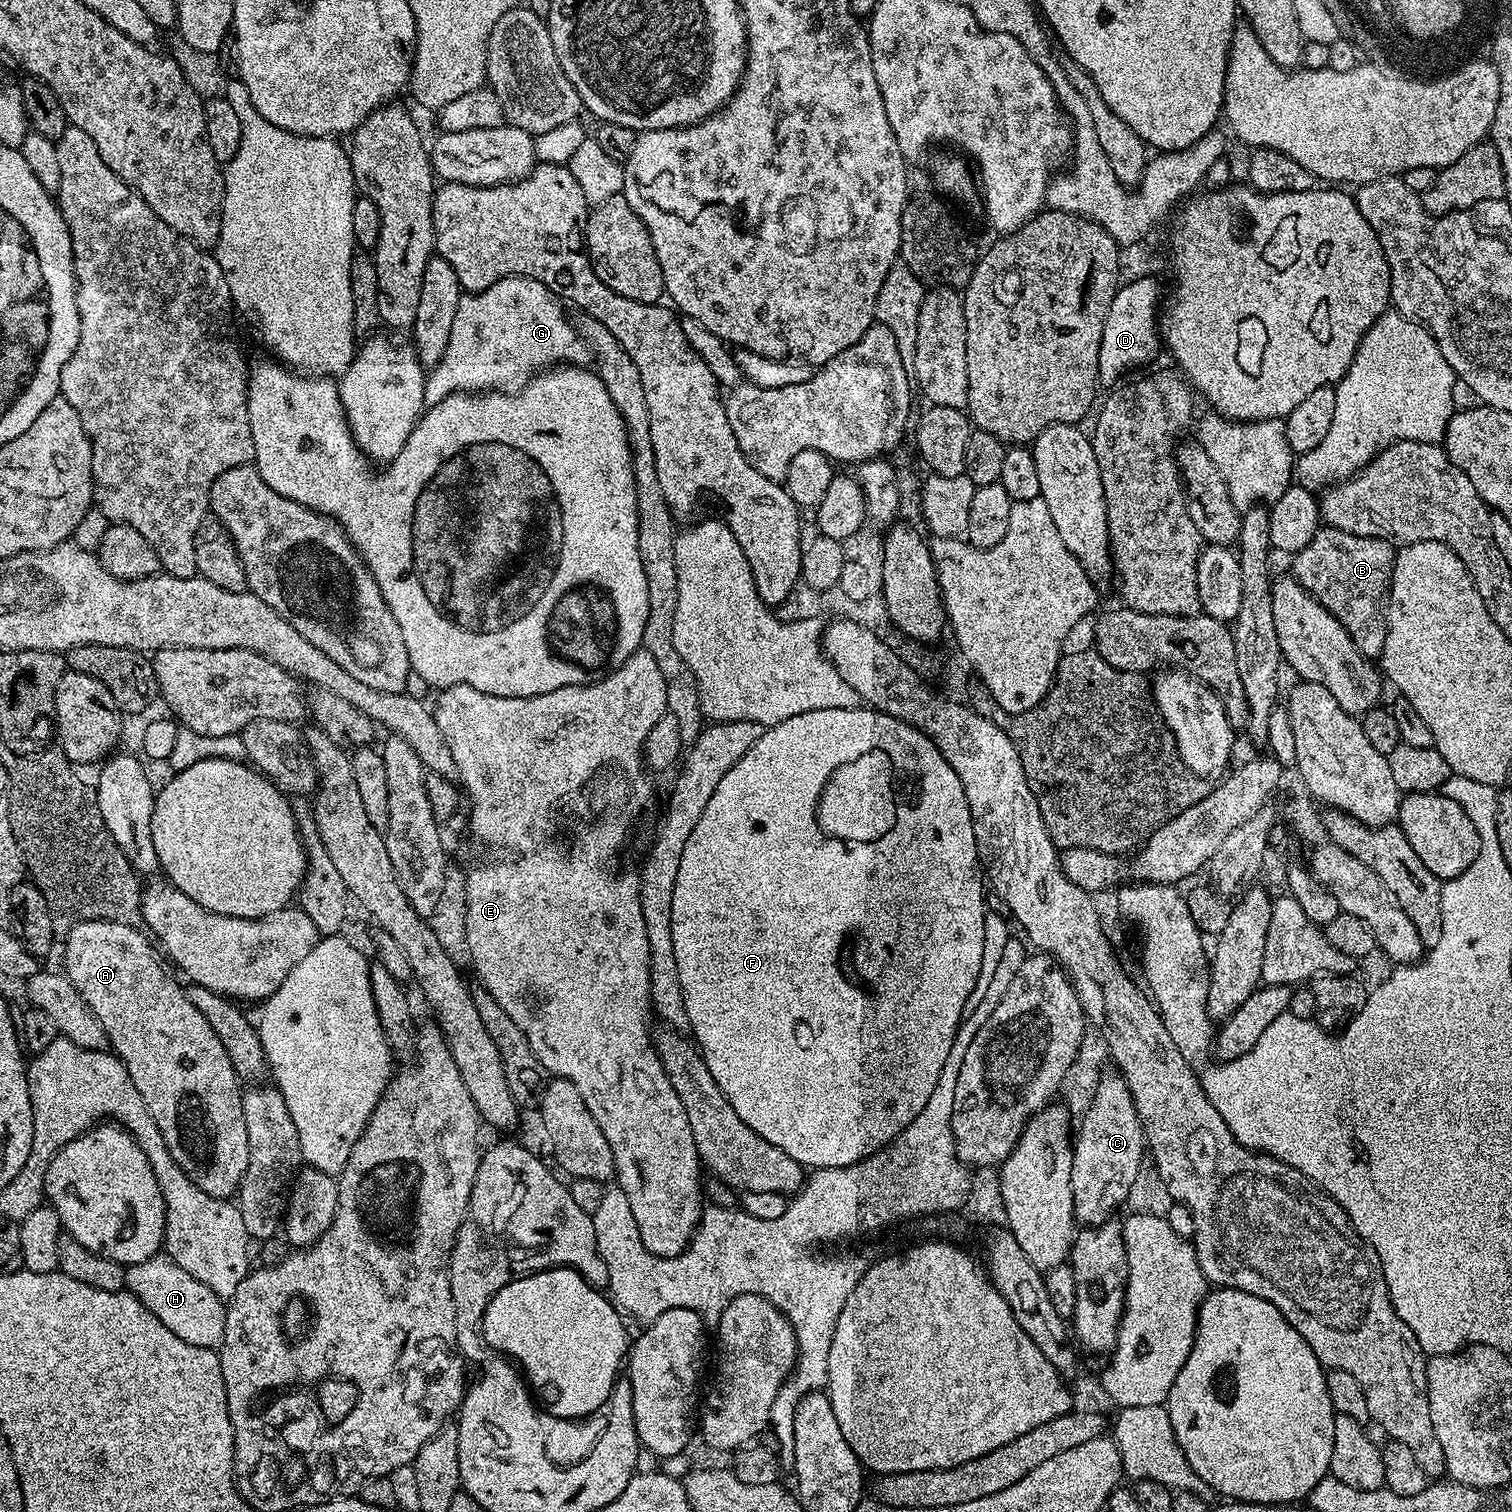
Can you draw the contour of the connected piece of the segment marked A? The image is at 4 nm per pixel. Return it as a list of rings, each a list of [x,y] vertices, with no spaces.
[[[95,920],[92,924],[84,924],[84,927],[71,931],[68,939],[64,941],[62,944],[62,949],[64,949],[62,968],[70,983],[78,990],[78,994],[82,994],[82,998],[90,1006],[90,1010],[96,1015],[98,1022],[102,1022],[102,1030],[106,1030],[111,1051],[126,1066],[134,1086],[138,1086],[138,1094],[142,1094],[142,1102],[146,1102],[146,1110],[150,1110],[154,1122],[158,1122],[158,1130],[162,1130],[162,1138],[166,1138],[166,1146],[170,1150],[174,1162],[178,1162],[178,1166],[182,1166],[186,1178],[190,1178],[190,1182],[194,1182],[194,1186],[198,1186],[198,1190],[206,1190],[206,1194],[219,1200],[226,1200],[239,1193],[250,1154],[250,1148],[246,1142],[246,1114],[242,1114],[242,1081],[236,1075],[234,1066],[230,1062],[230,1054],[226,1054],[226,1046],[222,1046],[220,1032],[215,1032],[210,1027],[210,1022],[206,1022],[206,1018],[202,1018],[202,1014],[198,1014],[198,1006],[194,1006],[194,1002],[190,1002],[188,993],[182,984],[180,988],[179,982],[160,965],[160,960],[156,957],[151,943],[153,944],[153,941],[145,933],[130,930],[130,926],[122,926],[118,922]]]

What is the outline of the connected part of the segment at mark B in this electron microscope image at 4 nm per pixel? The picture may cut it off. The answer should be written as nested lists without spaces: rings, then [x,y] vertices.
[[[1321,526],[1307,546],[1291,557],[1290,572],[1323,608],[1338,618],[1360,653],[1376,658],[1384,651],[1388,633],[1388,590],[1396,554],[1397,549],[1388,540]]]

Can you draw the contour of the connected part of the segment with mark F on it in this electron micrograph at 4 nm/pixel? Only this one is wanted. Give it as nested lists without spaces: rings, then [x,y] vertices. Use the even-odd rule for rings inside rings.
[[[867,706],[842,710],[806,710],[806,714],[798,714],[767,727],[755,746],[722,776],[717,789],[710,796],[710,802],[706,802],[706,810],[702,810],[702,818],[698,818],[694,830],[690,830],[690,841],[694,842],[694,852],[696,848],[696,861],[686,858],[678,866],[680,873],[678,878],[674,878],[672,903],[673,921],[679,927],[681,924],[684,929],[681,932],[680,929],[673,931],[672,937],[688,1028],[691,1039],[700,1049],[700,1057],[706,1062],[710,1074],[714,1074],[718,1090],[722,1090],[730,1106],[734,1106],[734,1114],[738,1114],[738,1118],[742,1118],[742,1122],[746,1122],[746,1126],[750,1126],[754,1134],[766,1138],[766,1142],[778,1146],[778,1150],[786,1150],[786,1154],[790,1154],[794,1162],[800,1163],[800,1156],[820,1156],[820,1160],[828,1156],[828,1160],[844,1160],[844,1166],[858,1162],[856,1156],[860,1158],[860,1136],[864,1136],[868,1128],[875,1128],[872,1136],[878,1136],[884,1126],[886,1114],[882,1098],[892,1096],[892,1088],[884,1076],[896,1076],[899,1072],[902,1080],[908,1078],[908,1086],[912,1088],[928,1074],[942,1074],[942,1066],[946,1066],[946,1054],[950,1054],[954,1034],[981,983],[980,971],[984,968],[986,880],[982,875],[980,855],[976,849],[974,822],[970,818],[966,790],[962,790],[958,774],[954,774],[950,762],[942,758],[934,741],[905,720]],[[828,762],[848,762],[848,766],[844,766],[834,776],[832,794],[828,794]],[[732,896],[736,896],[736,908],[740,908],[740,916],[736,916],[736,920],[740,920],[740,936],[748,936],[748,928],[752,928],[752,916],[748,916],[748,912],[760,912],[760,916],[776,916],[776,912],[780,912],[780,904],[788,908],[788,926],[784,936],[773,940],[732,940],[732,932],[728,932],[728,916],[720,916],[720,912],[732,912]],[[854,981],[864,981],[865,984],[874,986],[874,991],[866,992],[863,988],[854,988]],[[898,996],[904,996],[904,1003],[896,1000]],[[898,1036],[914,1042],[912,1048],[900,1046],[900,1052],[904,1052],[904,1049],[908,1049],[908,1052],[912,1050],[912,1056],[916,1056],[918,1060],[910,1066],[895,1064],[897,1070],[894,1070],[893,1067],[888,1068],[890,1064],[888,1060],[884,1060],[884,1056],[892,1056],[892,1044],[896,1044]],[[724,1040],[747,1040],[753,1047],[742,1052],[724,1052]],[[756,1046],[760,1046],[760,1056],[792,1056],[785,1047],[790,1047],[792,1052],[796,1052],[796,1056],[800,1056],[800,1052],[808,1052],[808,1046],[820,1048],[820,1052],[808,1052],[808,1056],[812,1056],[812,1060],[808,1060],[808,1076],[776,1076],[776,1080],[756,1080]],[[864,1092],[872,1092],[872,1096],[880,1098],[872,1100],[872,1112],[864,1112],[864,1100],[860,1100]],[[828,1140],[836,1140],[836,1144],[828,1148]]]

